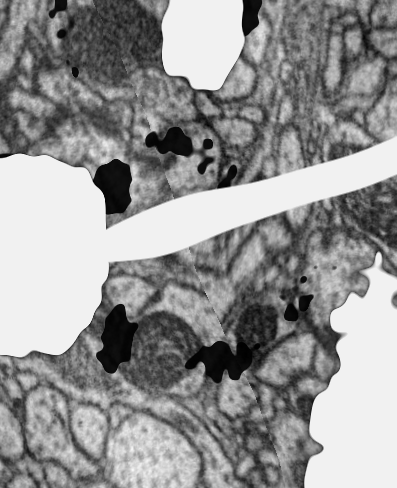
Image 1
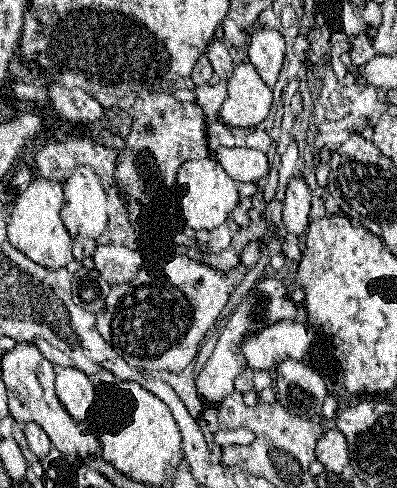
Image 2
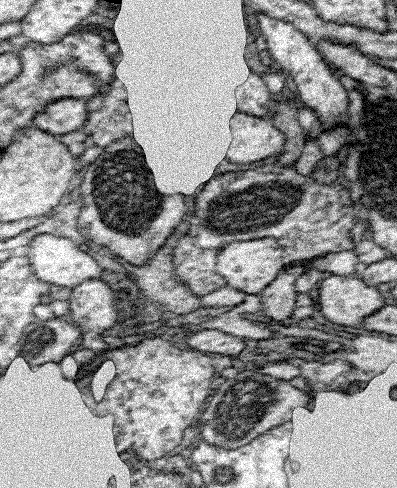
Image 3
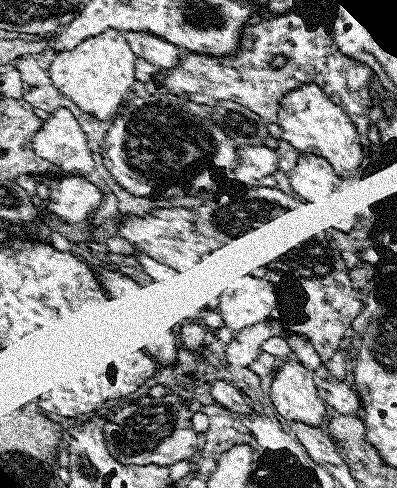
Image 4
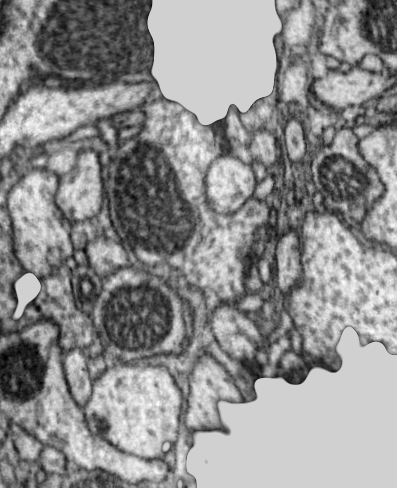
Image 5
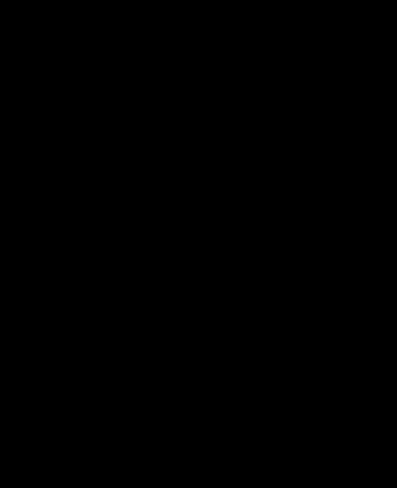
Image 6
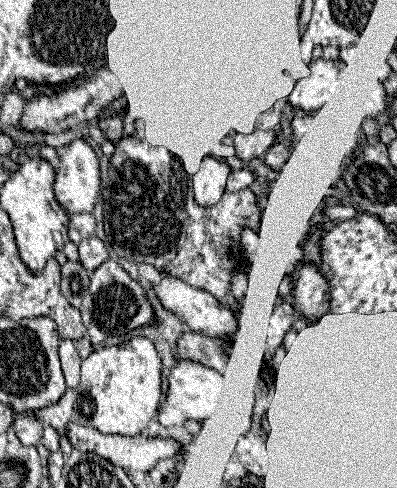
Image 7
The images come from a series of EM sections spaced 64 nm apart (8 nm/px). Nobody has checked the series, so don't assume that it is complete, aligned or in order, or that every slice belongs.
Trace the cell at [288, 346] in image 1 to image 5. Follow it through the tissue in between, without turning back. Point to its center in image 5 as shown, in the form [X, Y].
[238, 334]

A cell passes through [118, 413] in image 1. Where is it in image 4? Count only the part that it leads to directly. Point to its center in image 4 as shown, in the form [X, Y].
[143, 71]

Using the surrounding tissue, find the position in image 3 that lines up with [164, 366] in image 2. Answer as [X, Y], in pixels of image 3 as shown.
[81, 206]

